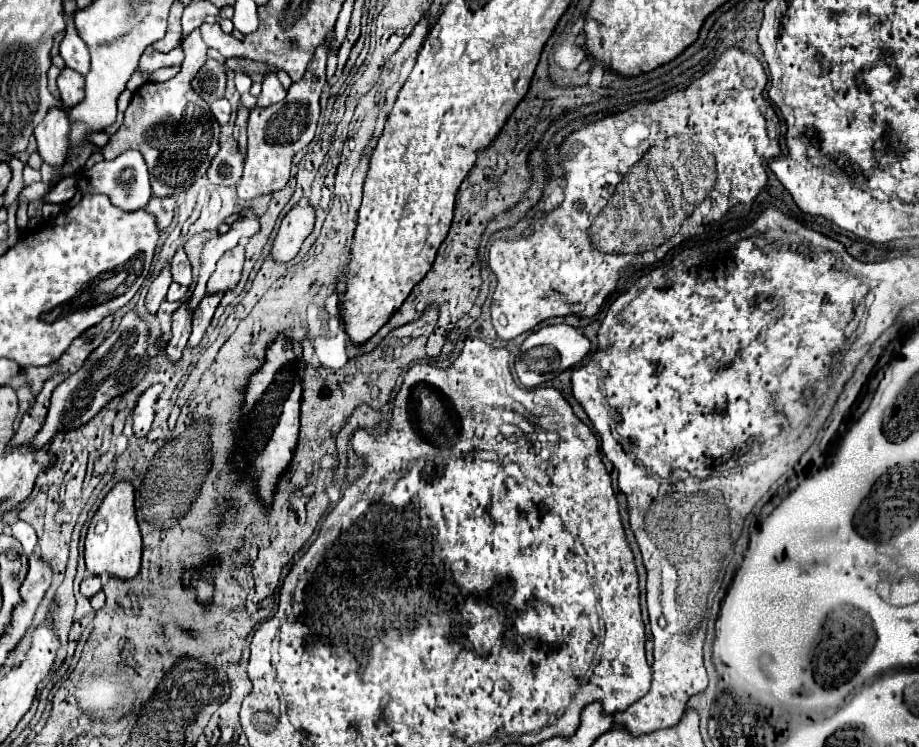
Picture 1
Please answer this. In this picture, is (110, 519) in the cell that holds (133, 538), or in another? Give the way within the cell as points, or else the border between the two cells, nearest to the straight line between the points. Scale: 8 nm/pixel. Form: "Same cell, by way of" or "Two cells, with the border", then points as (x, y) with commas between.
Same cell, by way of (122, 527)

